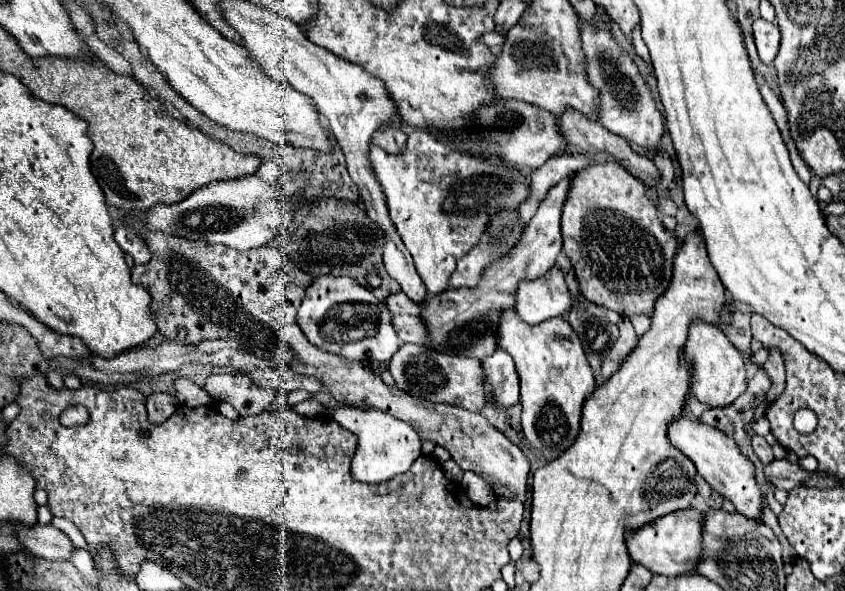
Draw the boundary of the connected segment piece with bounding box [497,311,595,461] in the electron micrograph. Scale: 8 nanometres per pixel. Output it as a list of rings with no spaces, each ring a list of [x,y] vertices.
[[[503,311],[497,343],[515,359],[521,379],[523,435],[537,451],[553,461],[575,443],[579,435],[583,403],[595,391],[593,371],[583,353],[581,341],[575,333],[547,339],[541,335],[541,325],[527,325],[515,311]]]

